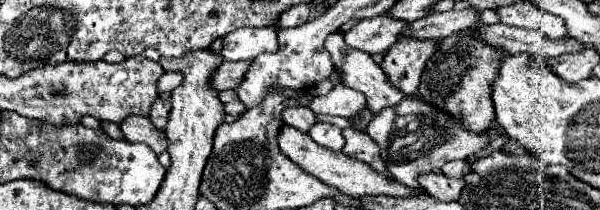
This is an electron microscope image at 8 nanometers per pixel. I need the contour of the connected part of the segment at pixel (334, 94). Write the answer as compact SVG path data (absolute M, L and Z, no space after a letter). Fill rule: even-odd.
M336 85L328 95L314 97L308 105L318 115L340 115L354 117L360 109L366 109L366 95L346 85Z

